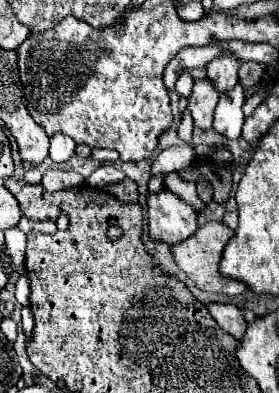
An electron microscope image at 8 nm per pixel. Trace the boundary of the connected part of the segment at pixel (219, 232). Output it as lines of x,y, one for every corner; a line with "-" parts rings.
208,221
204,223
202,227
198,227
198,231
184,239
184,241
178,241
170,247
170,255
174,259
174,263
196,283
198,289
202,291
208,291
208,293
224,293
224,295
240,295
246,291
246,285
240,283
240,281
234,281
234,279
224,279
220,277
218,273
218,263
220,263
220,257
222,257
222,251
226,247
226,243
230,241
230,237
234,235
234,231
230,227
226,227
224,223
218,223
218,221

